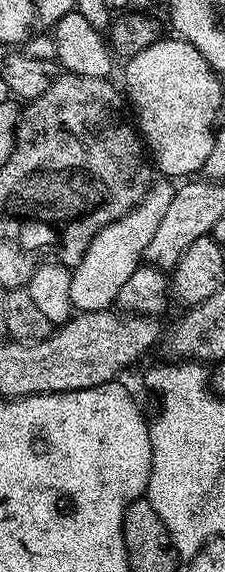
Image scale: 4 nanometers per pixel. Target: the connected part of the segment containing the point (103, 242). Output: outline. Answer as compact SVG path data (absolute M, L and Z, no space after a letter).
M154 182L150 186L148 193L145 194L145 198L142 199L139 205L135 205L123 217L119 217L115 221L107 224L91 241L91 245L87 249L85 256L79 260L76 267L72 268L71 293L73 294L76 306L81 311L103 311L112 308L117 302L119 291L130 280L131 273L135 273L135 269L142 266L147 245L150 244L155 231L159 229L159 221L166 216L167 207L171 205L175 192L175 187L172 182L161 182L163 183Z

